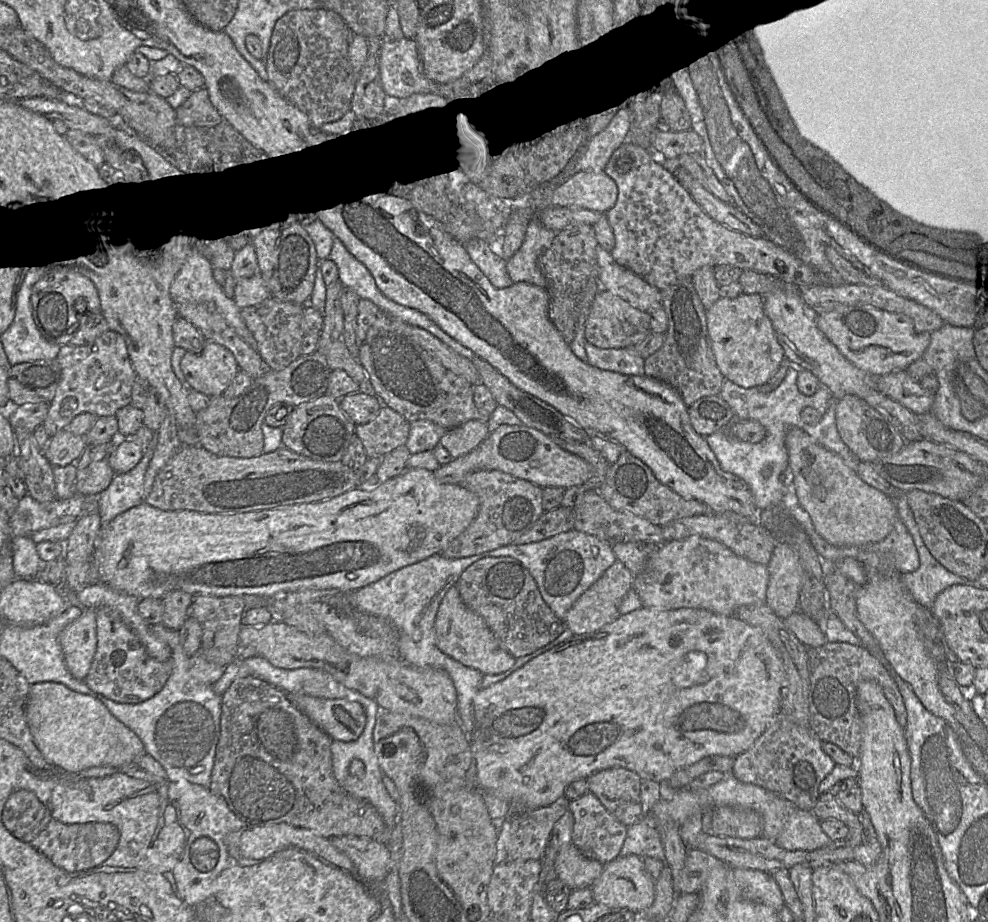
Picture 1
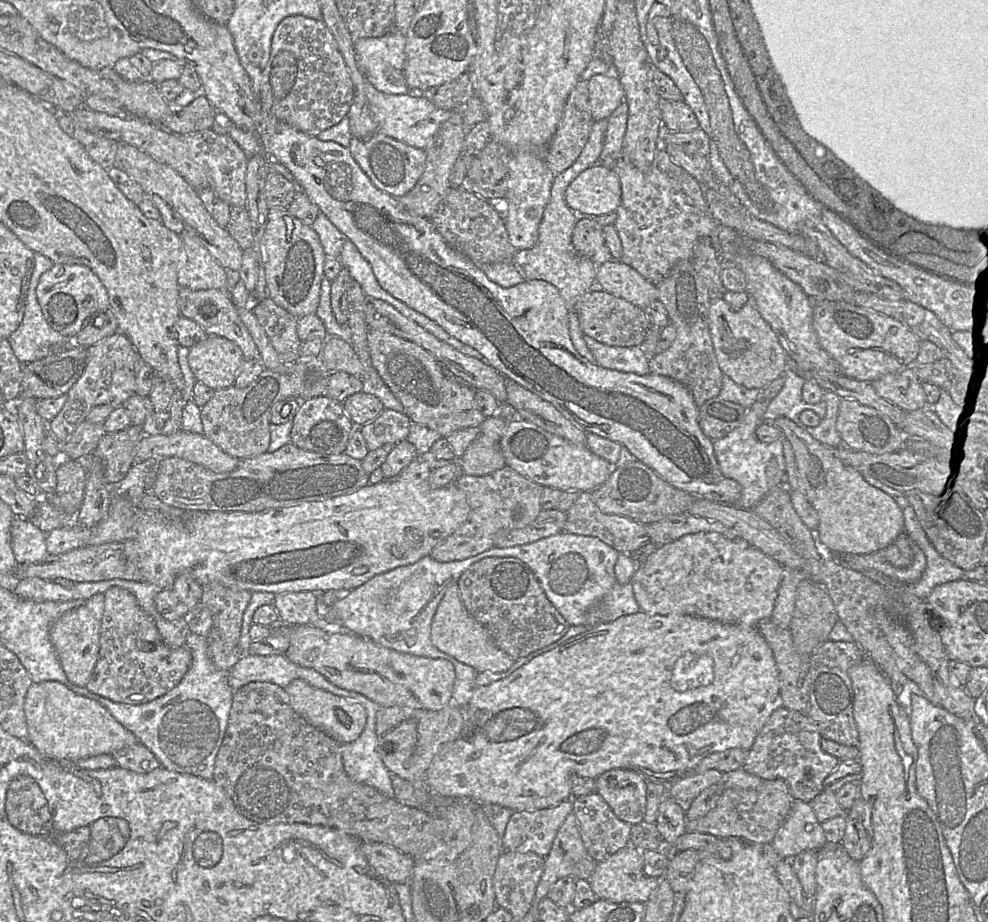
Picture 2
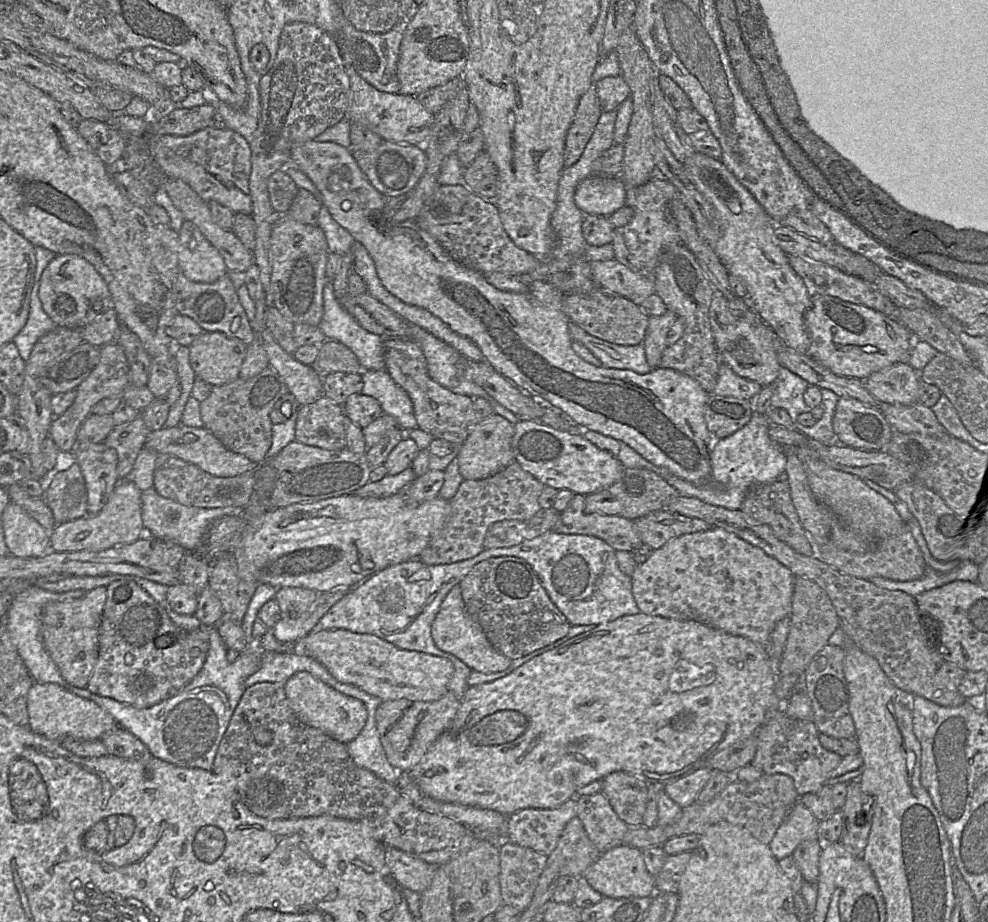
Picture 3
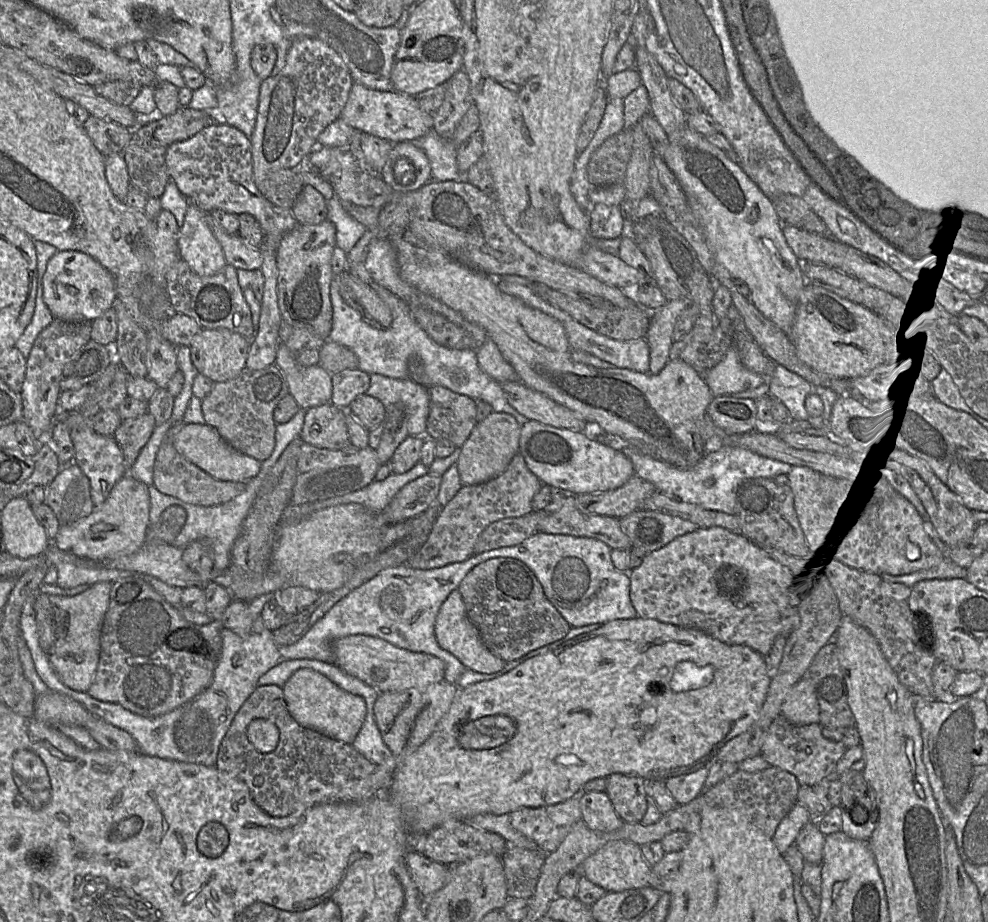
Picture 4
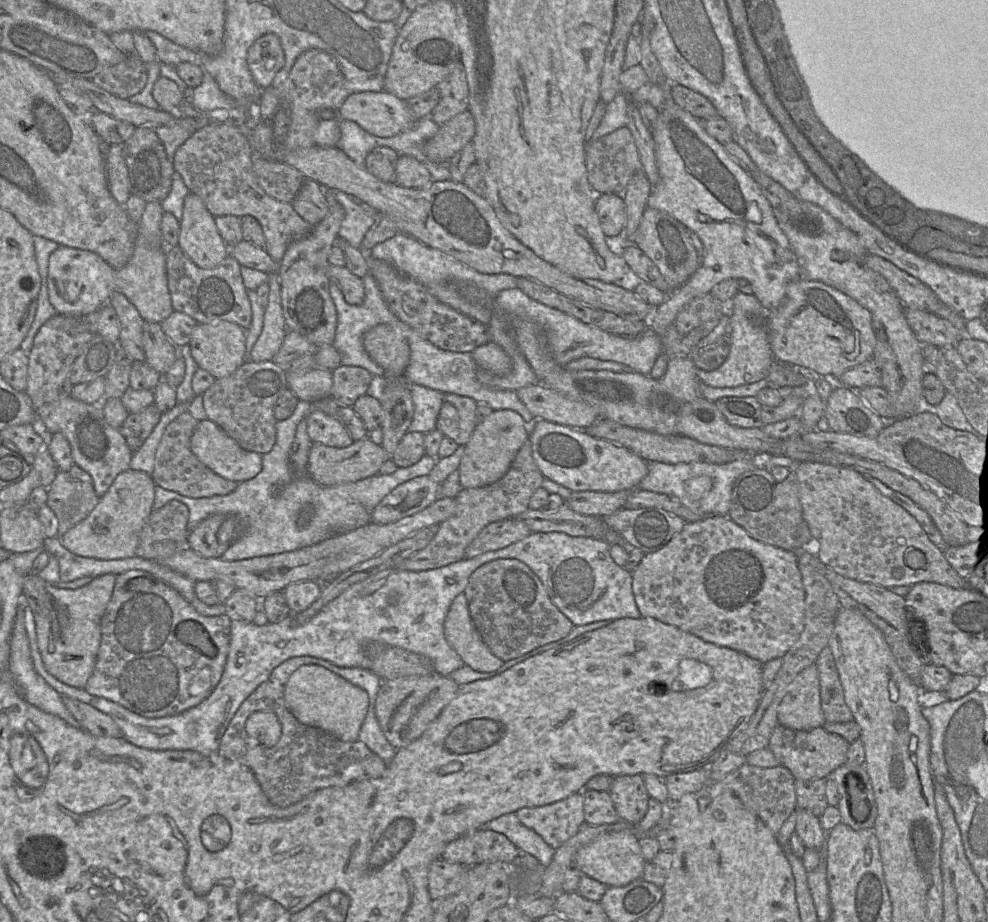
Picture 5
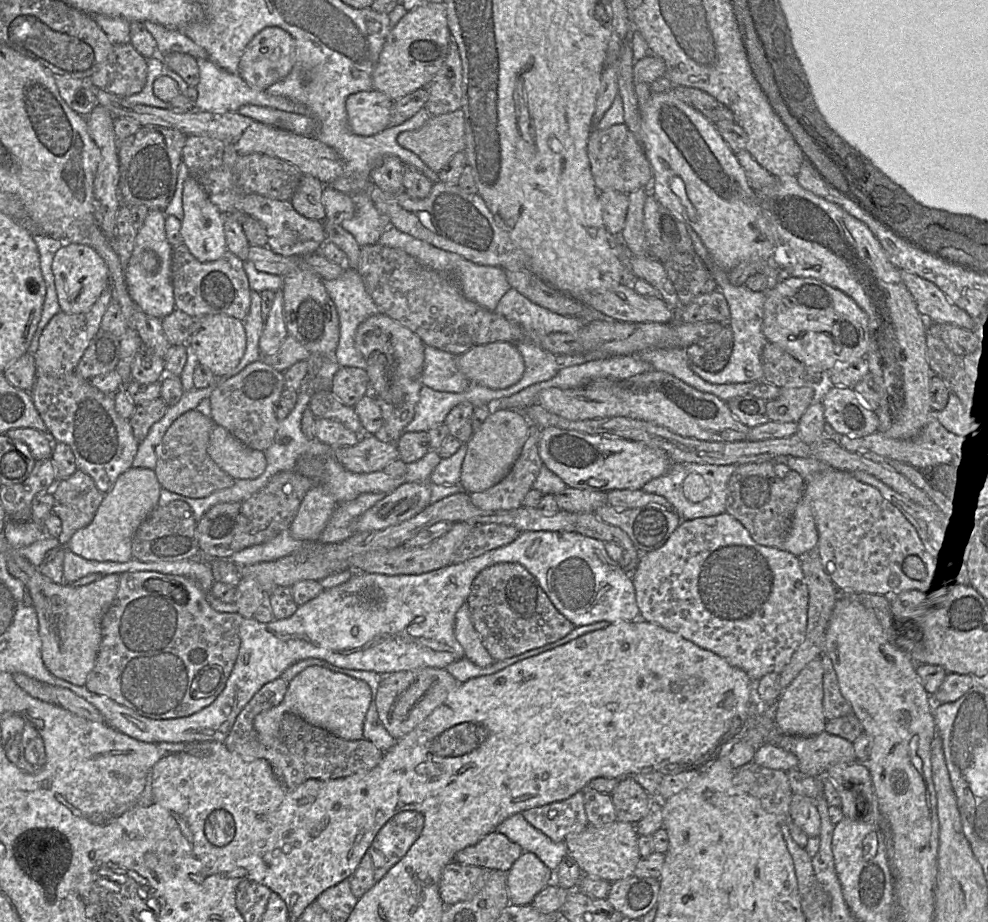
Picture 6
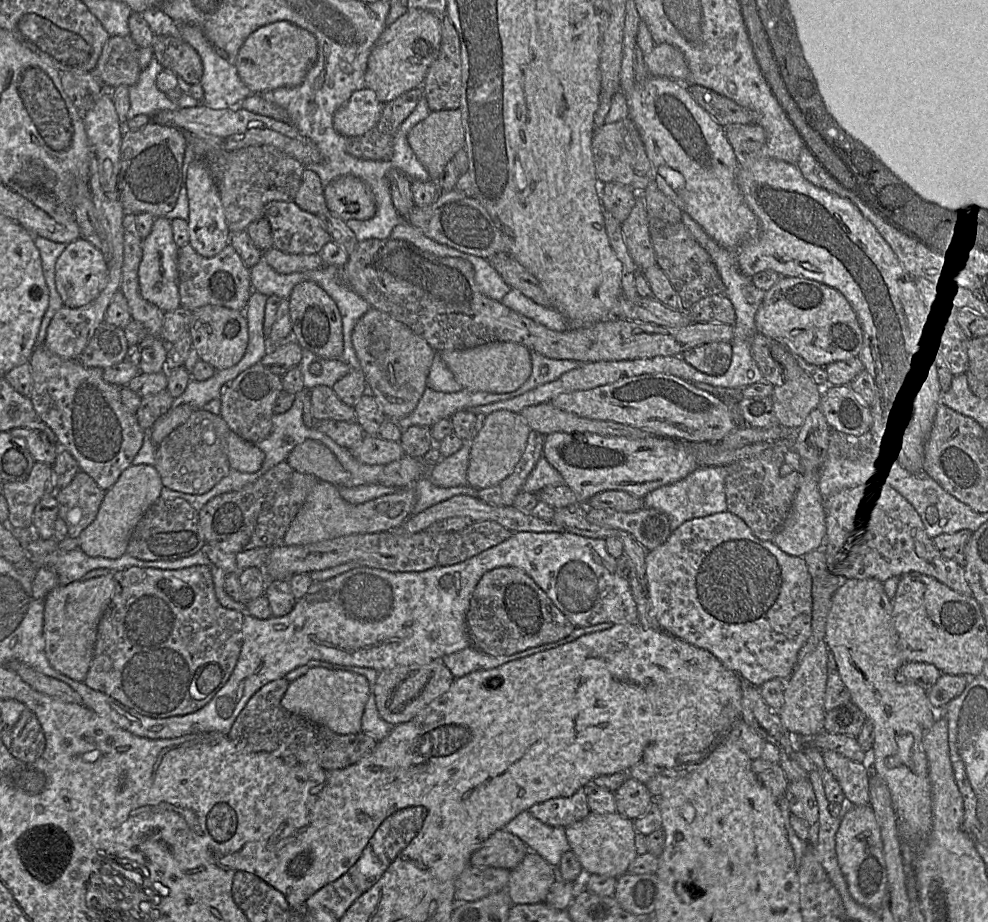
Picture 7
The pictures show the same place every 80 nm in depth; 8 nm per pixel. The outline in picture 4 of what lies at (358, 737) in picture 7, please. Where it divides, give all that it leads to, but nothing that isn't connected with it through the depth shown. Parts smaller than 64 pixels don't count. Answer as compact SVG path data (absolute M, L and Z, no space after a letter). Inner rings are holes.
M262 685L256 689L243 703L233 718L228 731L226 732L217 754L215 766L217 769L227 772L229 775L241 780L248 787L254 802L268 815L273 817L287 817L304 810L326 803L362 803L372 799L380 791L386 791L392 784L393 773L376 765L361 755L351 744L330 738L318 731L301 726L290 714L283 689L277 685Z

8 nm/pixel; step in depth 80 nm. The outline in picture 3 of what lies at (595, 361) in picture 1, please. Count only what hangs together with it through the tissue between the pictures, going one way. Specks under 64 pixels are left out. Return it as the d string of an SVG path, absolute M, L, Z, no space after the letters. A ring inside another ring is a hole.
M571 321L569 332L572 341L580 342L588 348L604 368L632 370L641 375L652 370L646 360L643 343L633 346L613 344L588 334Z

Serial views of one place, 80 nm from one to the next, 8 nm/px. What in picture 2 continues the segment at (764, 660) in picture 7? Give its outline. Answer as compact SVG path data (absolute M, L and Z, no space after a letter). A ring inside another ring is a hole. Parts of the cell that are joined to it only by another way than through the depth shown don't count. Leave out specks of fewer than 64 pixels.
M717 532L688 534L658 546L643 563L637 563L631 579L634 597L641 611L650 615L691 615L724 624L757 628L774 610L784 567L743 539L728 539Z

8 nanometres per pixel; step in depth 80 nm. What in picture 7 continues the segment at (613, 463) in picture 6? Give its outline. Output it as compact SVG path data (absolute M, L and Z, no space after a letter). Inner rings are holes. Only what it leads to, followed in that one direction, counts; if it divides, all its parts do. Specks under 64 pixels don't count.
M555 432L545 437L543 457L562 475L565 484L575 493L578 504L587 507L589 499L603 491L621 490L644 499L648 493L657 488L684 479L700 467L691 452L690 444L691 441L660 436L635 439L591 433Z

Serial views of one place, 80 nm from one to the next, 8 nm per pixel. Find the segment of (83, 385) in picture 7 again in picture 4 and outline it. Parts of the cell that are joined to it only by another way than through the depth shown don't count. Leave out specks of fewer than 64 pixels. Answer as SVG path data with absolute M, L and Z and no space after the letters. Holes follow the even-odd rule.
M80 410L69 413L59 411L56 420L64 421L69 428L74 445L74 463L88 477L91 487L91 499L95 508L100 507L109 496L114 485L128 472L123 453L113 436L96 433L91 427L91 415L84 415Z

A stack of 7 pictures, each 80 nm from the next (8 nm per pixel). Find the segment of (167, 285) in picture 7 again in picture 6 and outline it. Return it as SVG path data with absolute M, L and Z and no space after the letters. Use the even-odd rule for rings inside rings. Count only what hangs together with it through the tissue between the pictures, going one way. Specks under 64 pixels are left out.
M149 210L142 227L137 230L134 248L124 270L130 298L145 314L163 319L175 309L172 285L172 250L165 233L166 215L160 210Z

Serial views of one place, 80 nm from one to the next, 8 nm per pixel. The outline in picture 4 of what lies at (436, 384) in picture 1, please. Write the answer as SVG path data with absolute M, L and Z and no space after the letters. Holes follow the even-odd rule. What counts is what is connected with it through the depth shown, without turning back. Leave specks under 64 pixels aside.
M442 386L428 387L429 415L425 437L446 439L460 448L477 424L477 401Z

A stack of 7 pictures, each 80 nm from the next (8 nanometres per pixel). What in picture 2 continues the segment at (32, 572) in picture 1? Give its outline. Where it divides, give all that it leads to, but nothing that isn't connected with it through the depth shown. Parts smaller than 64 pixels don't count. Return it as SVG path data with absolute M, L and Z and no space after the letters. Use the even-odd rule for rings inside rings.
M14 517L10 532L12 550L18 564L41 562L48 555L47 534L29 519Z

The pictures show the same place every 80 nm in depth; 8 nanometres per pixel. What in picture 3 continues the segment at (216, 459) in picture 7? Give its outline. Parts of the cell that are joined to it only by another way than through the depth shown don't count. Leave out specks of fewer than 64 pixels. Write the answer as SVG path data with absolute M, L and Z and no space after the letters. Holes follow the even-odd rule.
M159 454L155 462L154 488L164 498L185 506L199 508L232 507L243 509L250 500L255 486L254 471L234 477L213 476L195 464L169 454Z

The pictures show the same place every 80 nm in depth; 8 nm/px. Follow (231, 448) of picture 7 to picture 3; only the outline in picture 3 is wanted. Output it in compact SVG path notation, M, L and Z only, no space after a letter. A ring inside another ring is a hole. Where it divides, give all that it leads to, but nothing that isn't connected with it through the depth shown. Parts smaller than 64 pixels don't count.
M179 424L172 428L163 427L150 432L144 447L154 450L158 454L169 454L184 461L195 464L205 472L216 477L234 477L246 472L254 471L257 464L247 457L228 450L212 432L204 427L196 428Z

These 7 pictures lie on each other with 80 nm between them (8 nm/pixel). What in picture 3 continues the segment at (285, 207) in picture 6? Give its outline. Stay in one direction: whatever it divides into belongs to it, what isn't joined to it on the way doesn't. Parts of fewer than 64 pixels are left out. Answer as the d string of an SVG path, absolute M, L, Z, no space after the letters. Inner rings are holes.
M208 126L187 136L154 136L149 138L149 147L167 177L184 181L206 202L214 200L234 213L251 215L251 149L243 136L227 127Z

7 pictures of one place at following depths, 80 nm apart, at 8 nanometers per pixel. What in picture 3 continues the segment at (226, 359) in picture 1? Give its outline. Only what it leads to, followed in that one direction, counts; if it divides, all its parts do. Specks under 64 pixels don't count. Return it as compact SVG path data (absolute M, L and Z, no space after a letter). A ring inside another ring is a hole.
M203 332L189 346L189 362L196 377L212 386L227 384L239 377L247 346L221 332Z

